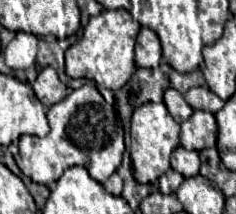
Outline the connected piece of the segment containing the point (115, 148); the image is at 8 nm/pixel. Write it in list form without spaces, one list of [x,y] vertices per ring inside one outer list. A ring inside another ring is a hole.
[[[82,85],[74,89],[66,99],[48,109],[50,133],[46,137],[20,137],[20,171],[36,183],[58,181],[64,169],[82,165],[88,169],[92,179],[106,183],[106,179],[120,167],[124,155],[124,131],[116,109],[104,101],[94,85]]]

